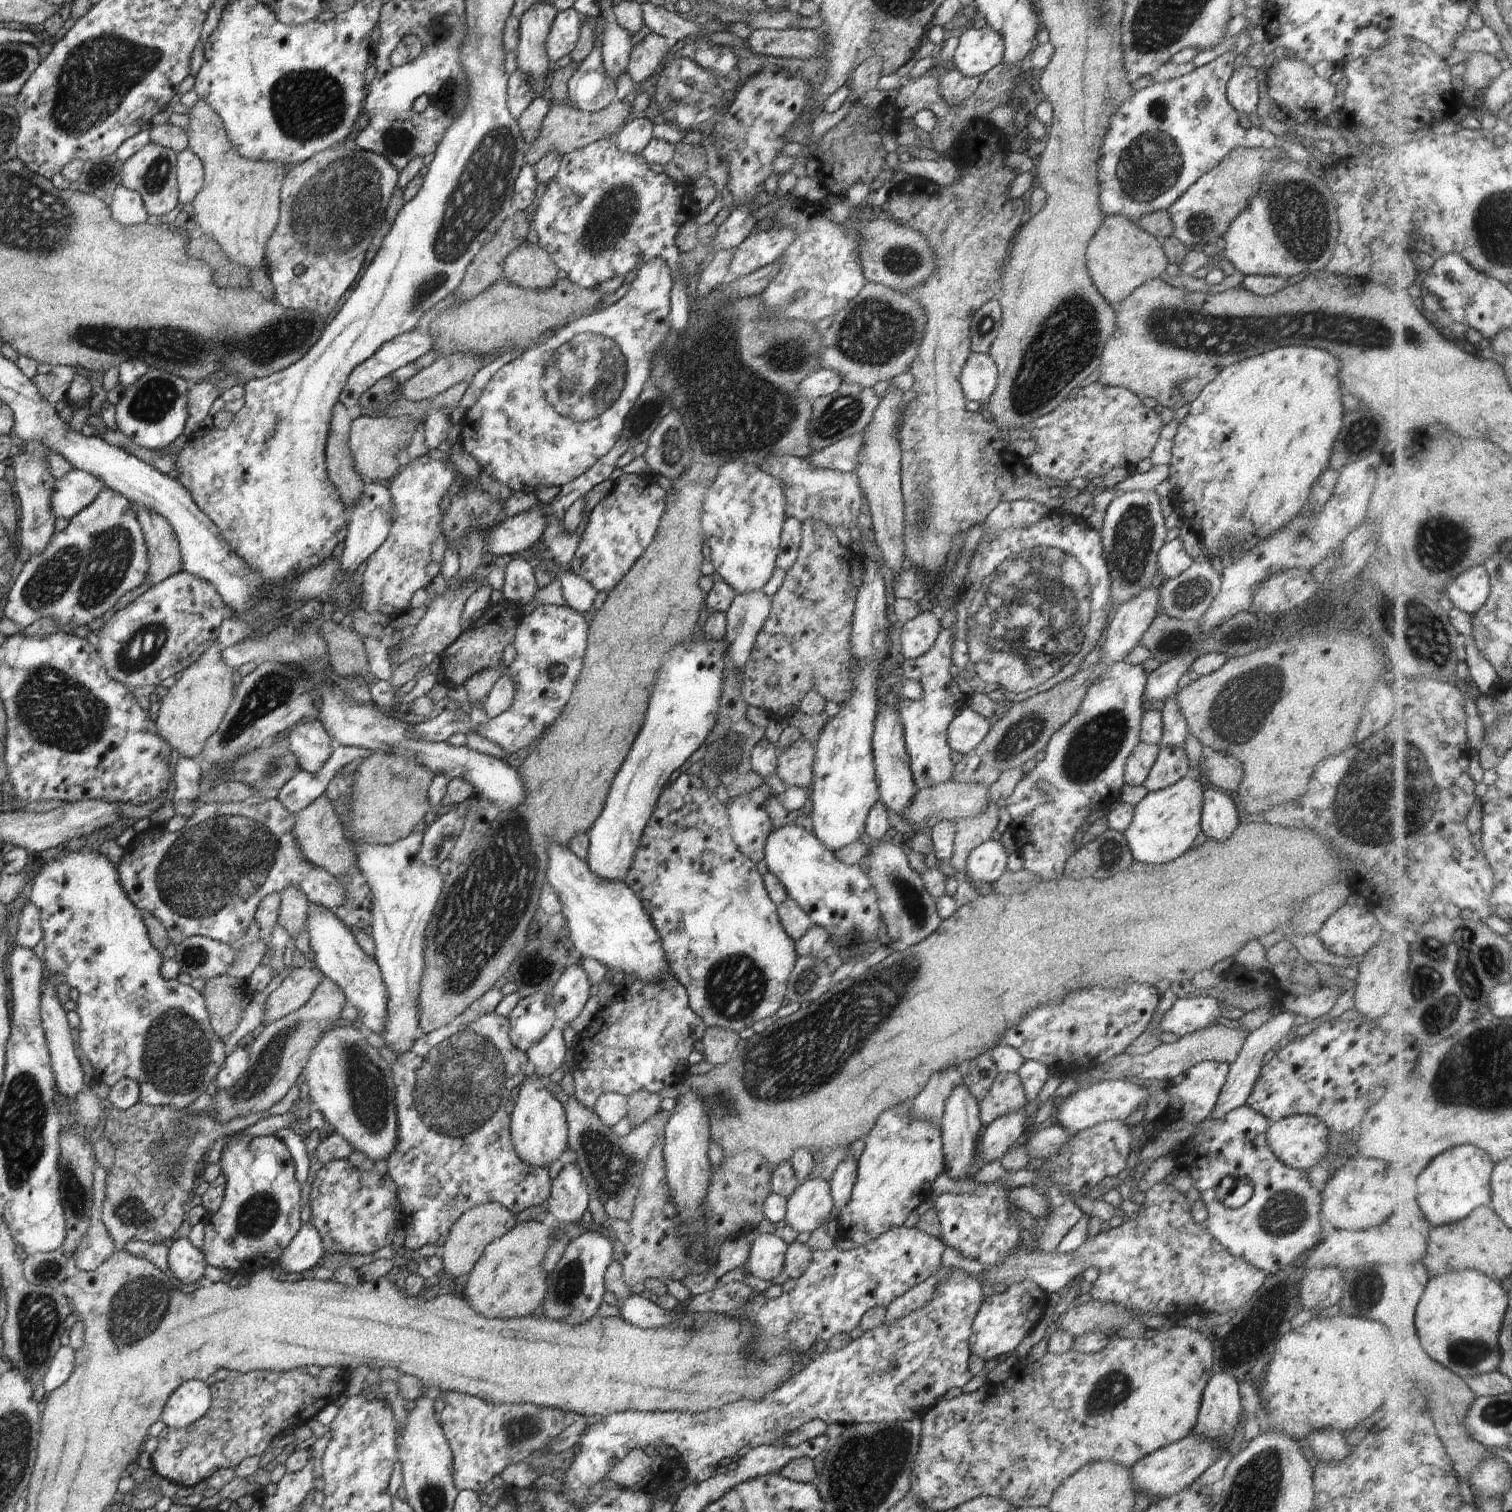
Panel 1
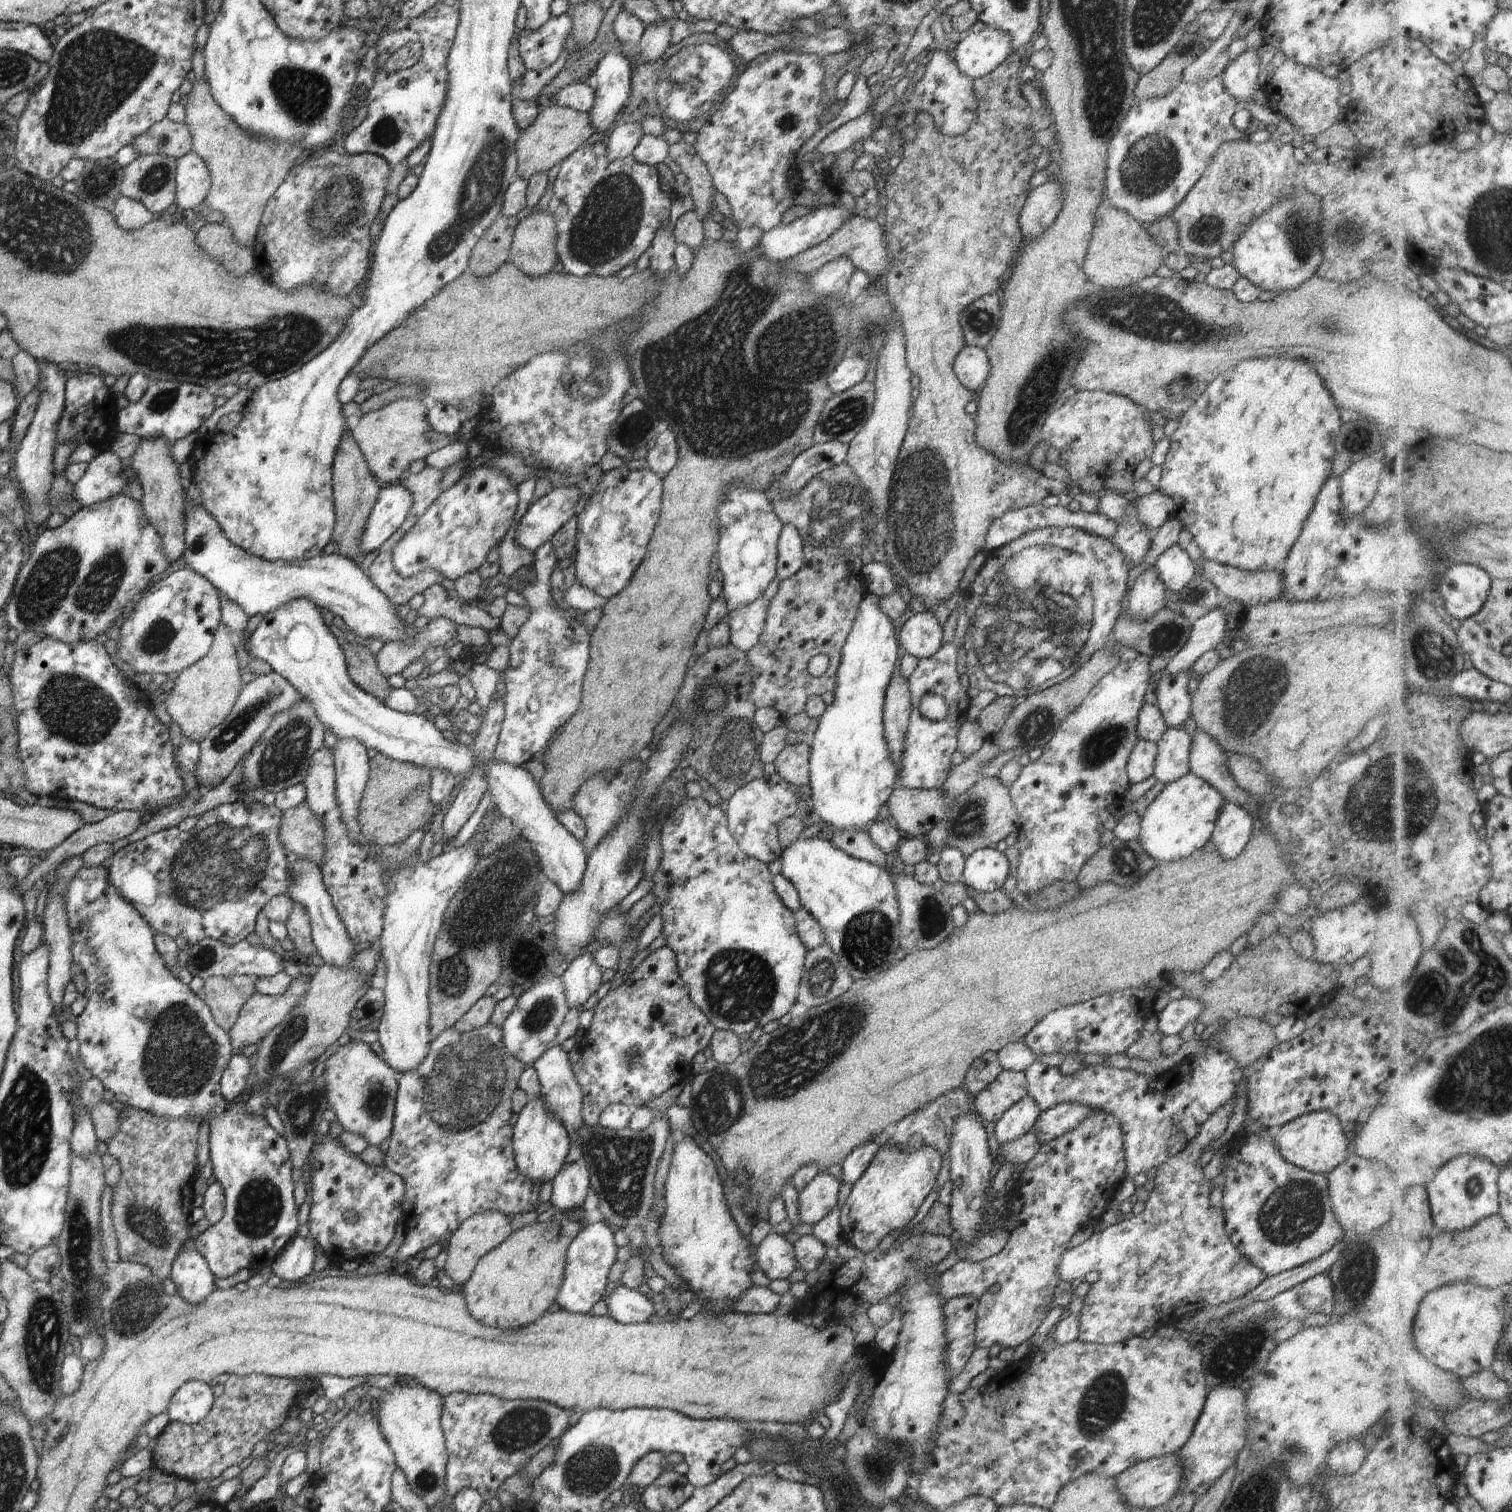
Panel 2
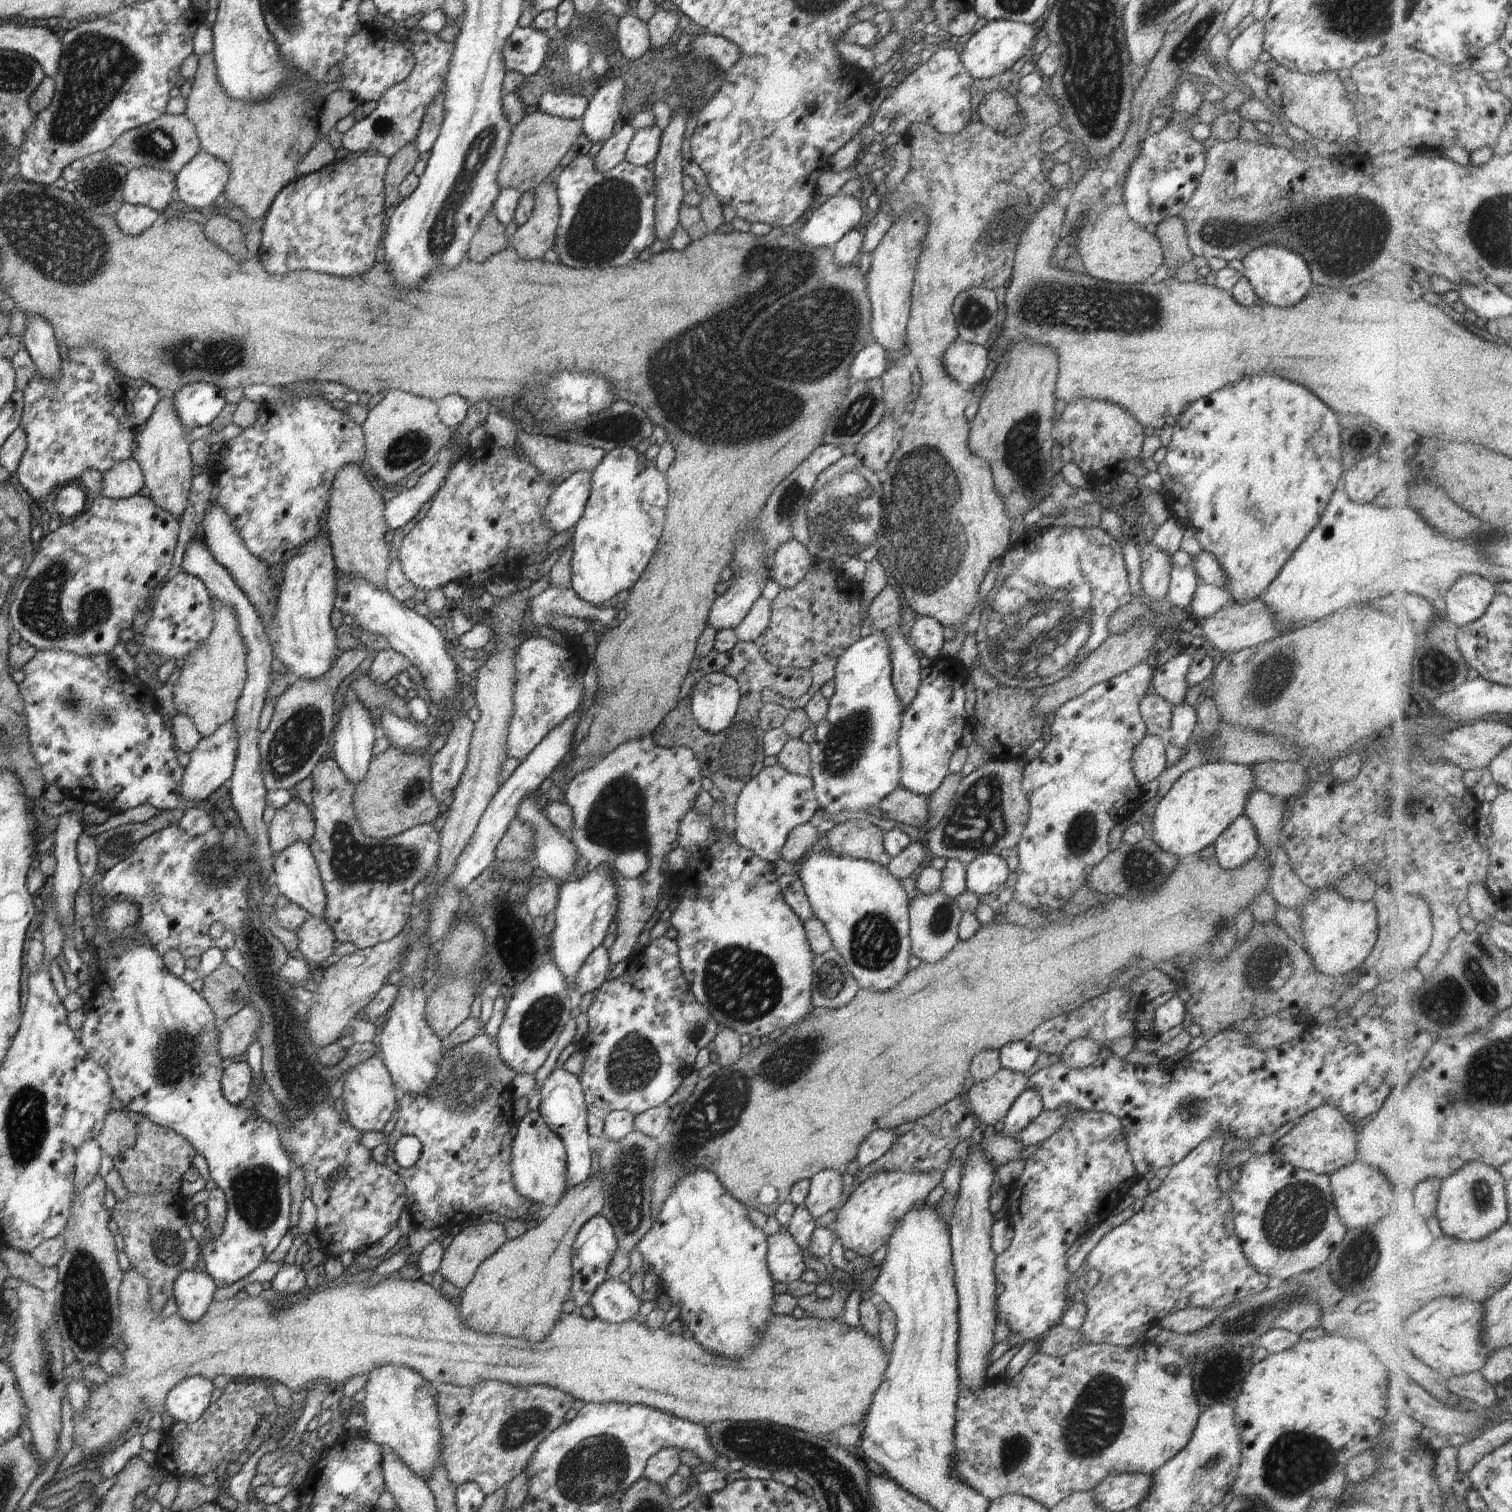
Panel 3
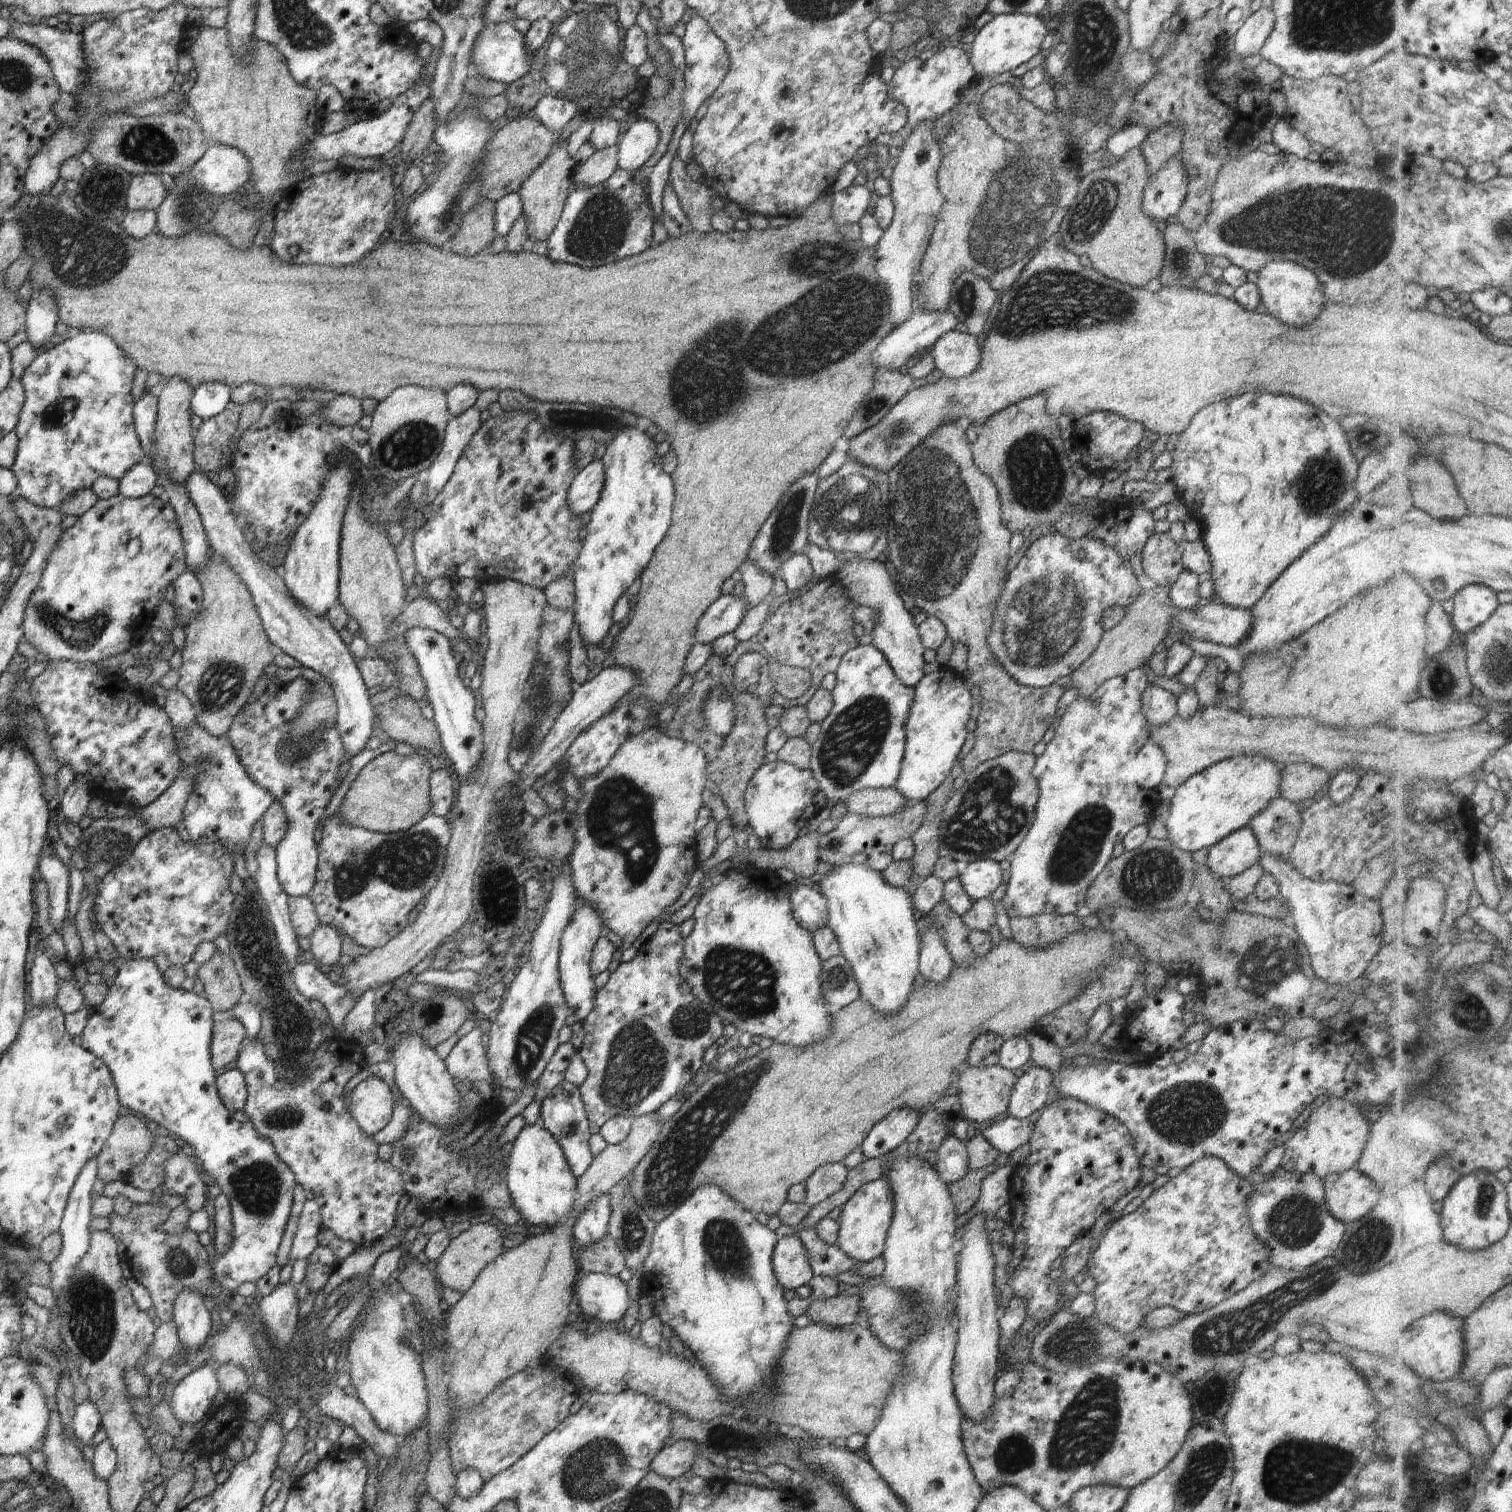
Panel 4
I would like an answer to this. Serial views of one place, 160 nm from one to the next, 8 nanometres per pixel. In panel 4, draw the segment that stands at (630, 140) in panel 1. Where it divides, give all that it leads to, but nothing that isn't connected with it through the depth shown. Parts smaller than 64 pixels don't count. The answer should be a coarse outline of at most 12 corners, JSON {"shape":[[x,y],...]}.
{"shape":[[618,146],[596,151],[573,174],[586,188],[604,184],[618,167]]}

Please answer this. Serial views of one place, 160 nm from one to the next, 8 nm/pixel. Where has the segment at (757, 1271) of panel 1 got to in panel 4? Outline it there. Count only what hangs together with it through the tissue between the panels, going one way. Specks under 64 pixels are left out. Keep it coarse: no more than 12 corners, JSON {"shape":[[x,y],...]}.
{"shape":[[797,1235],[777,1239],[774,1276],[795,1291],[814,1278]]}

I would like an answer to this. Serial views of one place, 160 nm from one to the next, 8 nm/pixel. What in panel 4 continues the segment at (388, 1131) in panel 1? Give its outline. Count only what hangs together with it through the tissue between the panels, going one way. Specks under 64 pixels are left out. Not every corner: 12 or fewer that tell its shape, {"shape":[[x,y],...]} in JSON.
{"shape":[[372,1073],[354,1088],[352,1118],[369,1136],[390,1123],[396,1104]]}

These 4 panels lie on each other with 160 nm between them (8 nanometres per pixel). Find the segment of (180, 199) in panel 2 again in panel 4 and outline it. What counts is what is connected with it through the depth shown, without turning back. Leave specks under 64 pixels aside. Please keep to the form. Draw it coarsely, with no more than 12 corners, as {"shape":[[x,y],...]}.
{"shape":[[211,144],[188,176],[211,196],[234,196],[250,164],[230,146]]}

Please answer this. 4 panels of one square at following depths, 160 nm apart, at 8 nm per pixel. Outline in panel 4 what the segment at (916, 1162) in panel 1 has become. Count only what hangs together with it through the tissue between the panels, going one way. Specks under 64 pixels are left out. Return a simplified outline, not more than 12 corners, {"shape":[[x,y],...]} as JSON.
{"shape":[[885,1177],[858,1188],[837,1220],[837,1248],[880,1257],[894,1216]]}

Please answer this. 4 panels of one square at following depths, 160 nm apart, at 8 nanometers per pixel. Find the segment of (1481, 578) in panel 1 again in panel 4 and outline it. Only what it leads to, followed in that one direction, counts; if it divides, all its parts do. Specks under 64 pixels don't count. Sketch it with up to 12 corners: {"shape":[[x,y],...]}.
{"shape":[[1470,584],[1454,598],[1455,628],[1468,634],[1492,619],[1499,594]]}

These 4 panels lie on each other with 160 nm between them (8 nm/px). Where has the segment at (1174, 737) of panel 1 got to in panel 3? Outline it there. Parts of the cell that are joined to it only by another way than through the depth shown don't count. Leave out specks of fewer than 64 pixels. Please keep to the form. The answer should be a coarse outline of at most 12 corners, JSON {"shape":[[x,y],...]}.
{"shape":[[1192,649],[1154,671],[1154,690],[1172,706],[1185,701]]}

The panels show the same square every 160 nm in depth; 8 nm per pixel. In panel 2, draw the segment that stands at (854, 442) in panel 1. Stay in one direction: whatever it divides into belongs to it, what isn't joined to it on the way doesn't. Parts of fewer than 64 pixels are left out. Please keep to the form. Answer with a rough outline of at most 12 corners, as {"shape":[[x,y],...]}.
{"shape":[[816,443],[779,478],[791,497],[823,470],[842,464],[849,445]]}

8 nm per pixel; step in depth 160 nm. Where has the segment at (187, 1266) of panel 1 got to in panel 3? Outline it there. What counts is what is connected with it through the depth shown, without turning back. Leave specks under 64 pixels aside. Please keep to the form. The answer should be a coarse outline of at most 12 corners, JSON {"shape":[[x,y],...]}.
{"shape":[[204,1268],[184,1271],[173,1290],[177,1314],[198,1322],[216,1283]]}

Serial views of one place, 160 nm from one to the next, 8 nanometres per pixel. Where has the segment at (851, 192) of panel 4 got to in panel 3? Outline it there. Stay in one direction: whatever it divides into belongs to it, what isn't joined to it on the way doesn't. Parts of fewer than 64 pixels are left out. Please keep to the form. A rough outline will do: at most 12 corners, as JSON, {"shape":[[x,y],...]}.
{"shape":[[836,193],[808,213],[796,232],[815,247],[839,244],[865,208]]}

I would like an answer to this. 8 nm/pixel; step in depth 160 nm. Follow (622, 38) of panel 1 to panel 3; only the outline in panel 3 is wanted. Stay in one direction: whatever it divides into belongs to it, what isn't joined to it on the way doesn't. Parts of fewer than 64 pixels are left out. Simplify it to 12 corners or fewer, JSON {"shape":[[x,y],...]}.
{"shape":[[624,80],[599,88],[582,117],[583,133],[603,144],[621,124]]}

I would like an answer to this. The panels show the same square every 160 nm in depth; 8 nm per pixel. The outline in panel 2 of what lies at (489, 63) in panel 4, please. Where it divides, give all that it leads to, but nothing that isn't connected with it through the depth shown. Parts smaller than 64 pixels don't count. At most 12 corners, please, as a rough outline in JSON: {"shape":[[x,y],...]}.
{"shape":[[570,13],[522,29],[513,51],[528,71],[558,60],[572,27]]}

